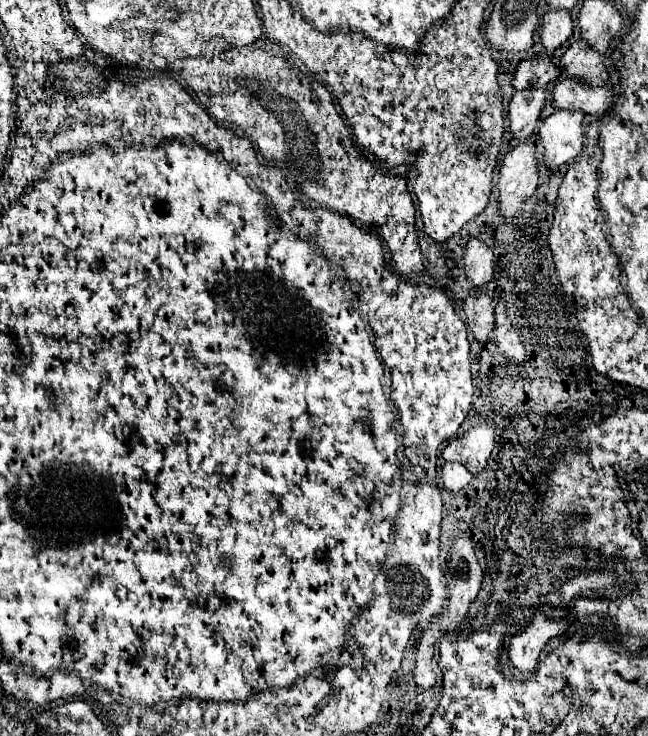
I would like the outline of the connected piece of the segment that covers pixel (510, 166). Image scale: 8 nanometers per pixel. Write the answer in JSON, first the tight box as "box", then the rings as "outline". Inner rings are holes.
{"box":[498,142,538,214],"outline":[[[520,142],[512,152],[506,154],[498,180],[498,202],[502,214],[516,214],[522,202],[534,194],[538,186],[538,166],[536,144],[532,142]]]}

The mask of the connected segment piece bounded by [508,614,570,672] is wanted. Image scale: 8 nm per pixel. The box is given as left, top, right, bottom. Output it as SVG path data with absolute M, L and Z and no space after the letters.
M534 614L530 626L512 636L512 642L508 646L508 654L510 660L516 668L520 668L521 672L533 672L538 663L540 652L544 648L544 644L554 638L560 636L570 624L570 618L560 618L560 620L552 620L544 614Z

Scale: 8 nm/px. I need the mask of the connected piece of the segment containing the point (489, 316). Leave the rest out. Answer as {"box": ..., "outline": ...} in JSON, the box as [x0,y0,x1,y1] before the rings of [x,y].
{"box":[462,292,496,344],"outline":[[[486,292],[470,294],[464,300],[462,310],[466,314],[466,320],[468,320],[470,328],[472,328],[474,338],[480,344],[484,344],[490,338],[488,334],[494,328],[494,308],[496,308],[494,306],[494,298],[490,294],[486,294]]]}

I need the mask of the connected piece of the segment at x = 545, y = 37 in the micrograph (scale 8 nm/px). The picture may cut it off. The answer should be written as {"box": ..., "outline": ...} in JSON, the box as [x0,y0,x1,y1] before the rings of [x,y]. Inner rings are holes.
{"box":[542,10,574,50],"outline":[[[550,10],[548,14],[542,16],[542,44],[546,50],[556,50],[564,42],[570,40],[574,32],[574,22],[568,10]]]}

